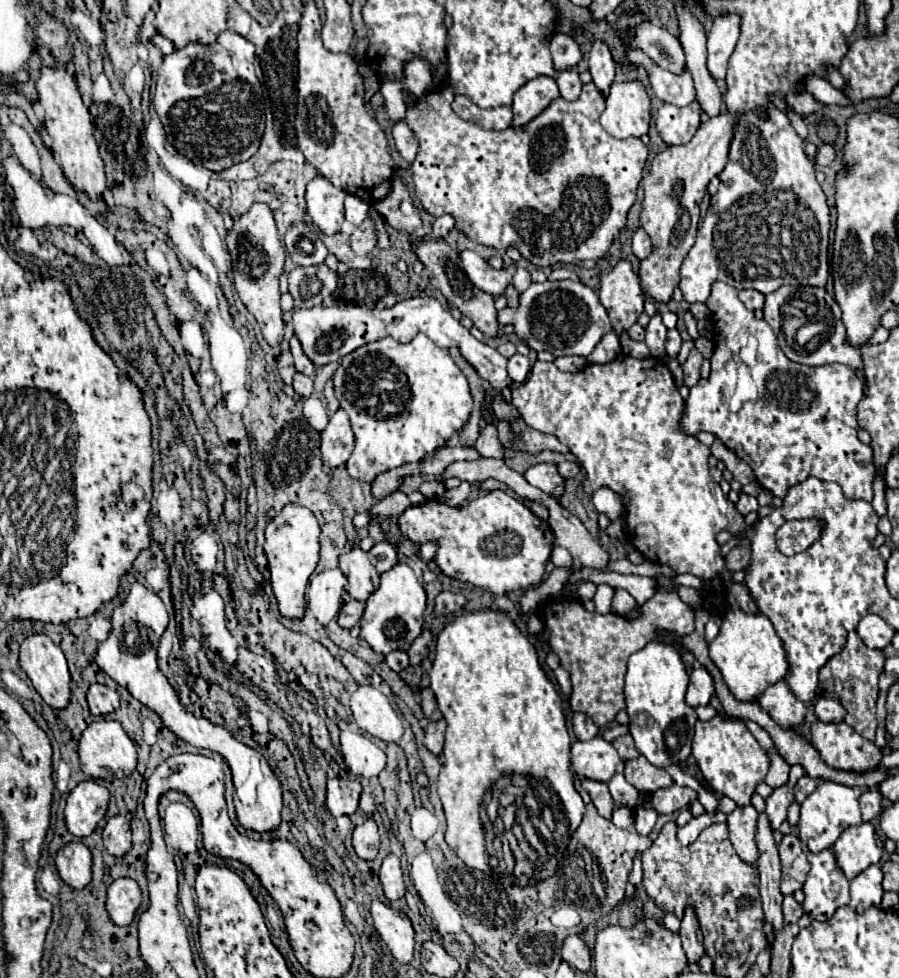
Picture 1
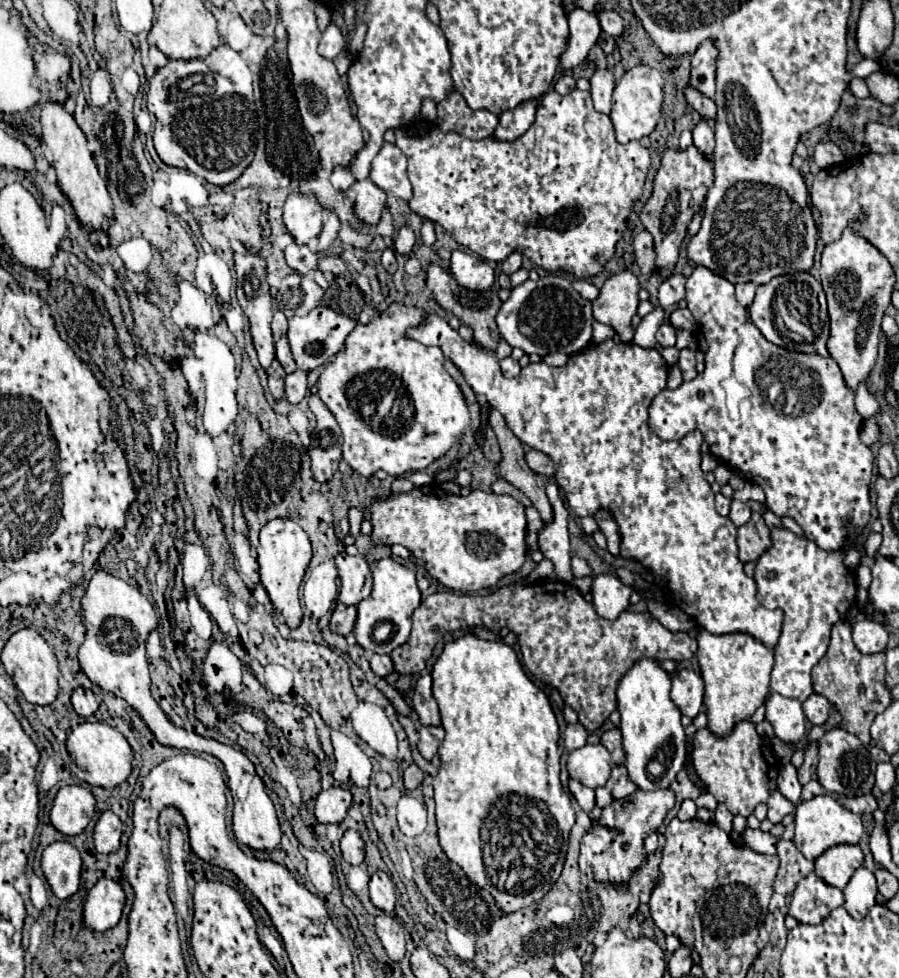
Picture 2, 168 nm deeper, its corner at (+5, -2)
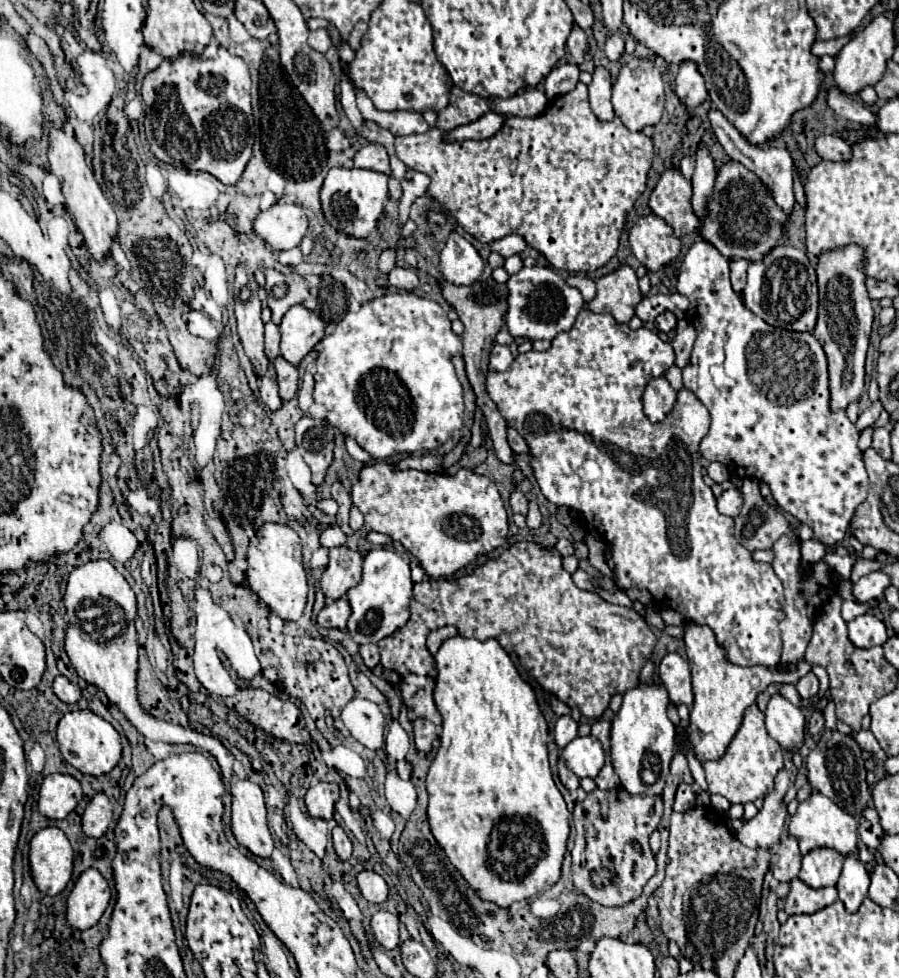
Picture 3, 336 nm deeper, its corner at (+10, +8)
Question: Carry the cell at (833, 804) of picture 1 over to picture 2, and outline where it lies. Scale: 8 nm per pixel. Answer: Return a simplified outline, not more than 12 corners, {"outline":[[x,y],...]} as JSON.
{"outline":[[821,794],[795,810],[795,846],[819,858],[857,844],[861,816]]}

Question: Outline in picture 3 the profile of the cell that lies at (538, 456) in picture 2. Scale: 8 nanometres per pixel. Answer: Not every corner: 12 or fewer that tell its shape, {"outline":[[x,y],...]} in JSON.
{"outline":[[514,428],[508,430],[508,444],[516,454],[528,454],[526,440]]}

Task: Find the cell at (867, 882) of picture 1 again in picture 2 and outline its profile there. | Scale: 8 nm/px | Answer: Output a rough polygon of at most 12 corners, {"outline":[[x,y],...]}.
{"outline":[[857,868],[845,886],[843,908],[863,920],[875,904],[873,872]]}

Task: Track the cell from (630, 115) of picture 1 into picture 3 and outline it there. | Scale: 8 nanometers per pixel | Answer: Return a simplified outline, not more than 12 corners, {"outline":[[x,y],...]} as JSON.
{"outline":[[630,56],[612,86],[612,106],[630,132],[664,112],[660,70]]}

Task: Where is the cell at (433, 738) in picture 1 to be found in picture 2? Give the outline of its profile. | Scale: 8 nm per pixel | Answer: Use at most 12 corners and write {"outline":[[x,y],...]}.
{"outline":[[441,726],[419,730],[419,752],[425,760],[437,754],[445,730]]}

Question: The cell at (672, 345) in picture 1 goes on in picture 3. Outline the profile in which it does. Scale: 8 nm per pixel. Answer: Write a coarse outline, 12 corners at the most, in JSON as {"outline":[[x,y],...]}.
{"outline":[[664,312],[654,320],[656,330],[670,332],[676,326],[676,316]]}

